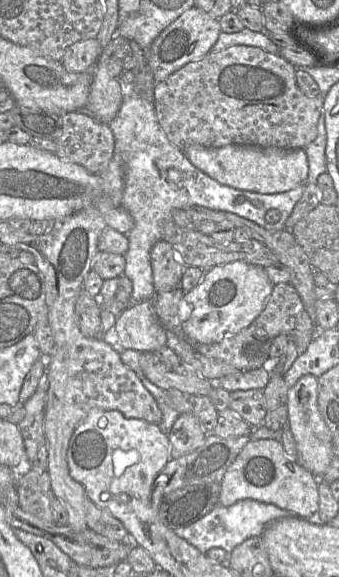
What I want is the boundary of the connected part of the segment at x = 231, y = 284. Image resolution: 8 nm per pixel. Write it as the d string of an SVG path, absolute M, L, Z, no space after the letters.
M243 261L217 265L205 271L202 281L185 293L184 299L192 305L192 313L183 323L183 331L193 342L213 344L248 327L263 311L274 284L264 267Z

